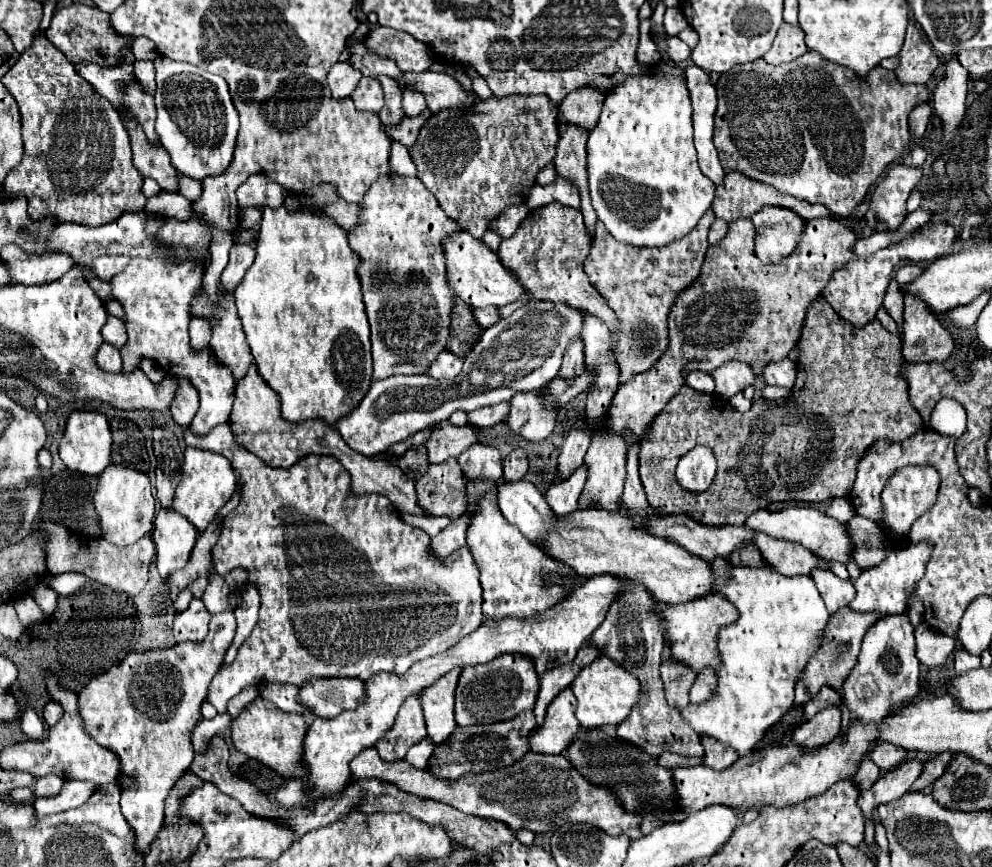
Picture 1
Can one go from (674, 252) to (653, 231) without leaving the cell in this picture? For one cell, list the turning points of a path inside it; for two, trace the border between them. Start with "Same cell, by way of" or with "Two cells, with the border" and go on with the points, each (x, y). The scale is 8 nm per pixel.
Two cells, with the border (614, 237), (620, 242), (628, 243), (635, 247), (659, 248), (682, 239), (697, 226), (699, 221)

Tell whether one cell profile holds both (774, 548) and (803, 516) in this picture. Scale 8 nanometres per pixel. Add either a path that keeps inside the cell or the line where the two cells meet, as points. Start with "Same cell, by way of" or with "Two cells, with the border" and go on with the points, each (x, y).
Two cells, with the border (757, 533), (803, 545), (803, 547), (812, 551), (812, 554), (817, 559), (826, 562)

